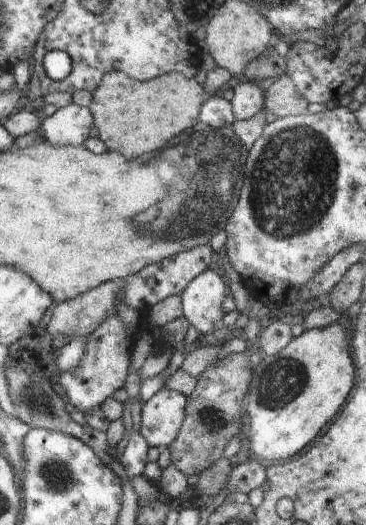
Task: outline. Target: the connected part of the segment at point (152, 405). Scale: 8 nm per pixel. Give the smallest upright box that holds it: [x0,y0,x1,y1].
[141,388,186,447]

